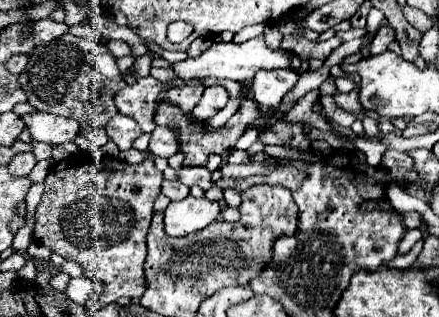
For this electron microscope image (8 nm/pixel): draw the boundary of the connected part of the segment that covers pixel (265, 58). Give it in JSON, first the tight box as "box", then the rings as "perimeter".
{"box":[173,35,291,83],"perimeter":[[[259,35],[241,45],[237,45],[233,41],[231,43],[213,43],[211,49],[207,49],[201,57],[175,63],[173,71],[185,81],[197,79],[197,77],[215,77],[215,79],[233,79],[233,81],[245,83],[245,81],[251,81],[259,69],[271,71],[271,69],[287,69],[287,67],[291,67],[291,55],[281,49],[277,49],[277,51],[269,49],[265,43],[265,37]]]}

